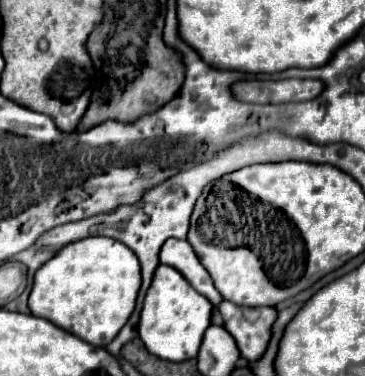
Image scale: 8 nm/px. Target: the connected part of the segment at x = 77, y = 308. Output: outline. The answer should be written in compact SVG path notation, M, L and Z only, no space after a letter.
M84 238L64 246L36 272L28 306L32 314L88 340L92 346L108 346L134 312L140 284L140 262L132 250L118 240Z

